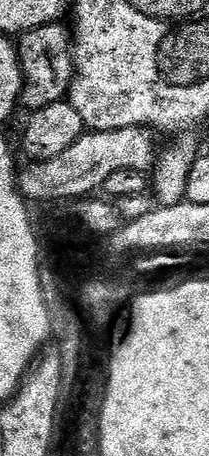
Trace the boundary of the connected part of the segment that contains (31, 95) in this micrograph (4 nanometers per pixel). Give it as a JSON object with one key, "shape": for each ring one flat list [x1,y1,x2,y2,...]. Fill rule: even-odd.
{"shape":[[62,22,49,24,40,30,32,30,17,37,16,47,24,81,21,107,30,108,31,113,36,113,44,110,44,106,63,103,74,80,74,46,71,29]]}

